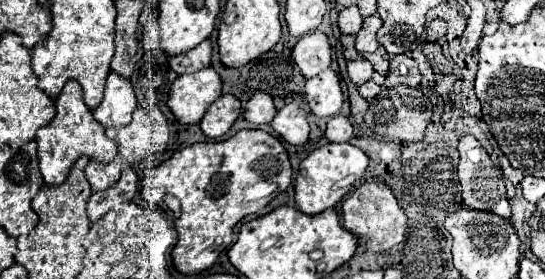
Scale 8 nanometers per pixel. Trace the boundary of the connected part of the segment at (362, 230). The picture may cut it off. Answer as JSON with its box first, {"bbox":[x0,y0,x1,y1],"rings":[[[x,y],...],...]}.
{"bbox":[341,183,407,253],"rings":[[[363,183],[361,187],[353,189],[349,197],[343,199],[341,203],[343,211],[343,225],[345,229],[361,239],[369,251],[373,253],[383,253],[389,251],[391,247],[399,245],[405,241],[407,235],[407,215],[399,203],[399,199],[393,195],[393,191],[385,183]]]}

